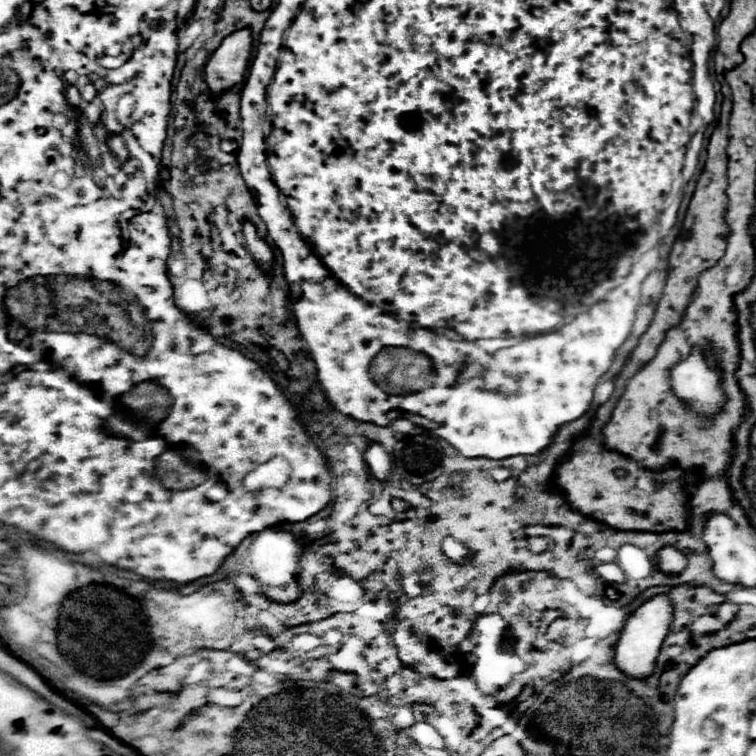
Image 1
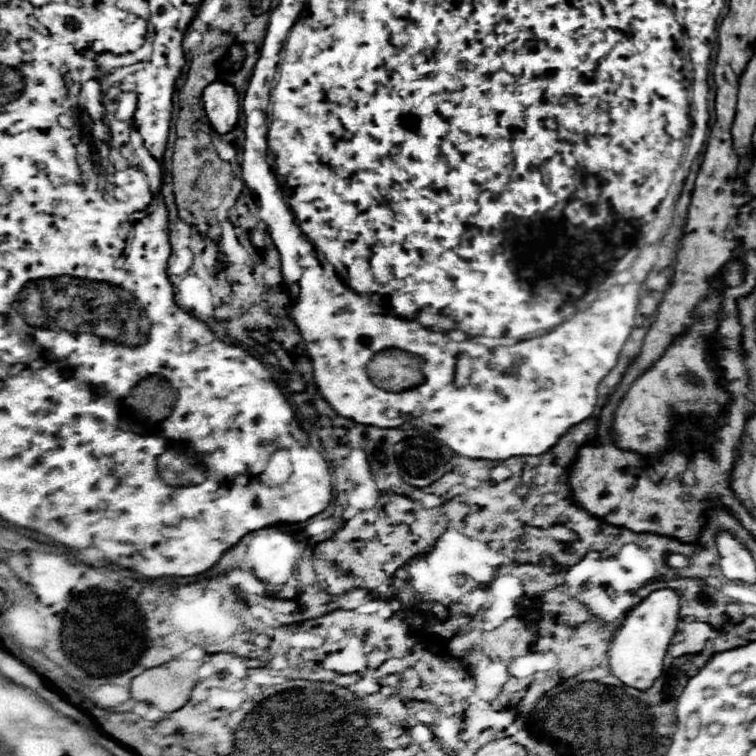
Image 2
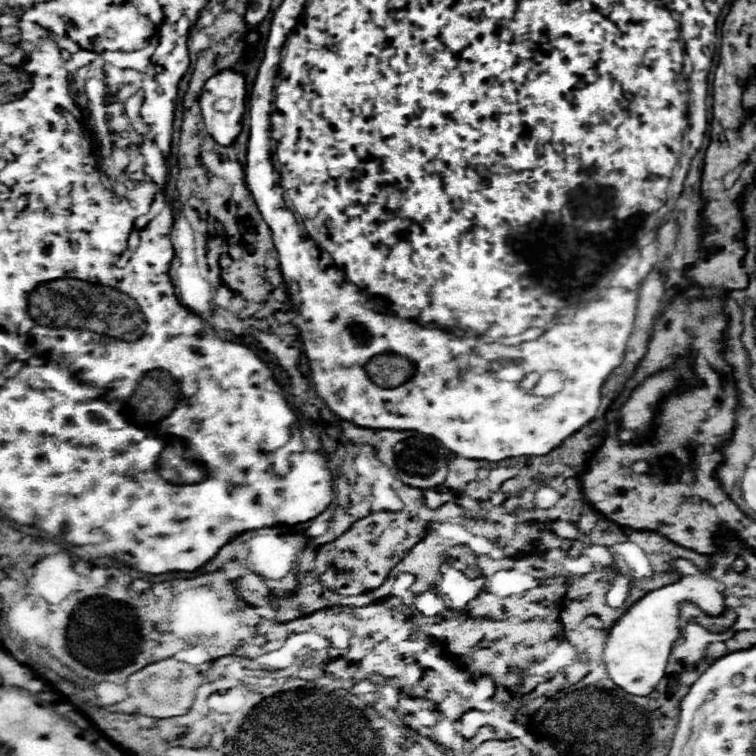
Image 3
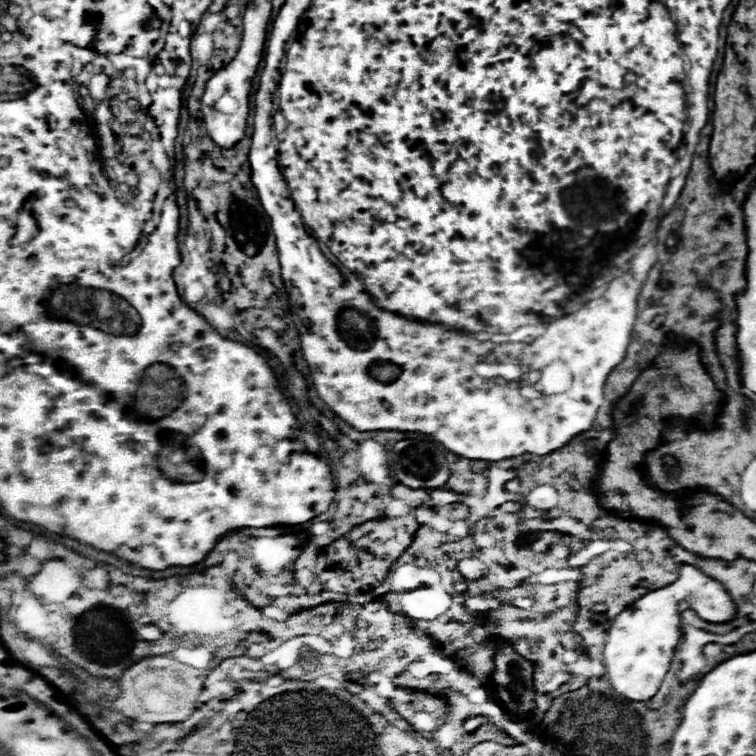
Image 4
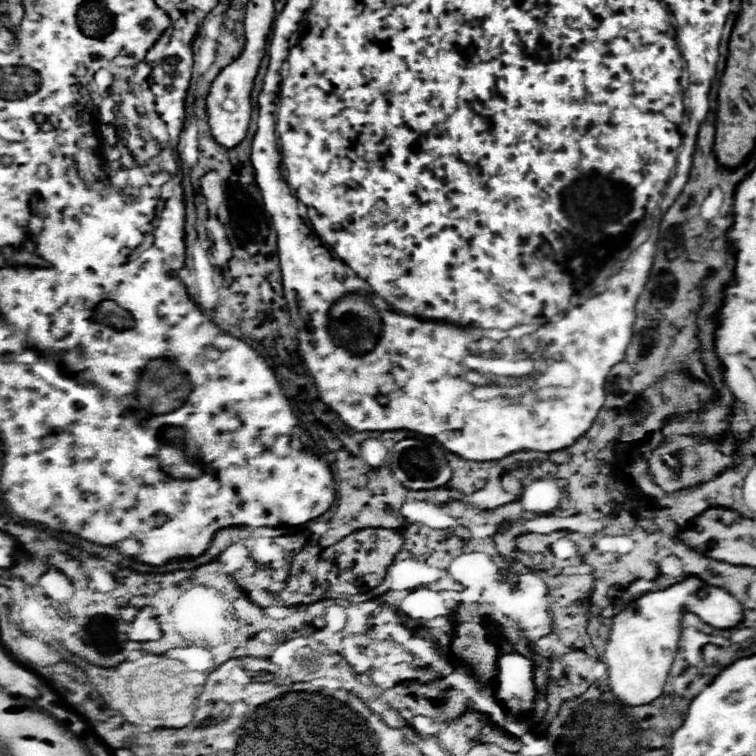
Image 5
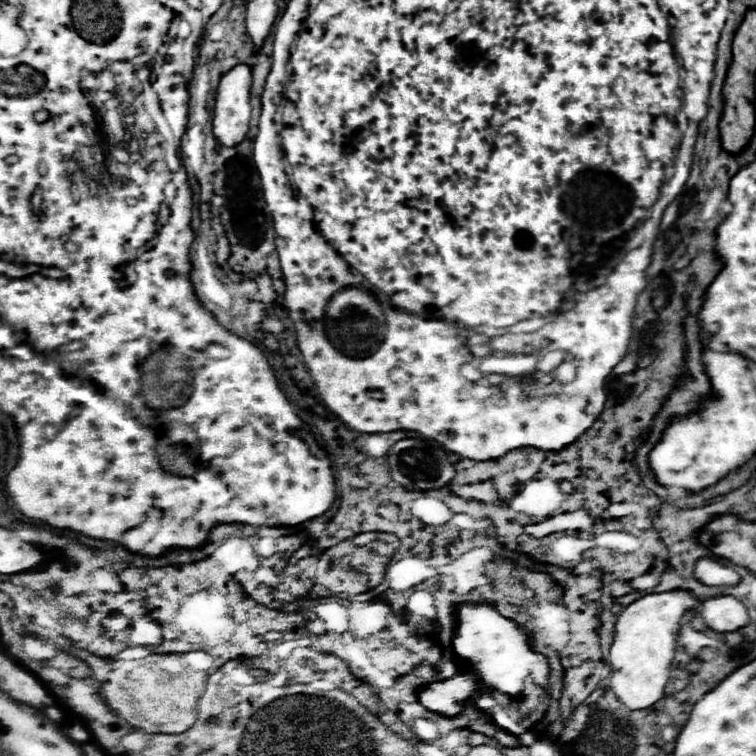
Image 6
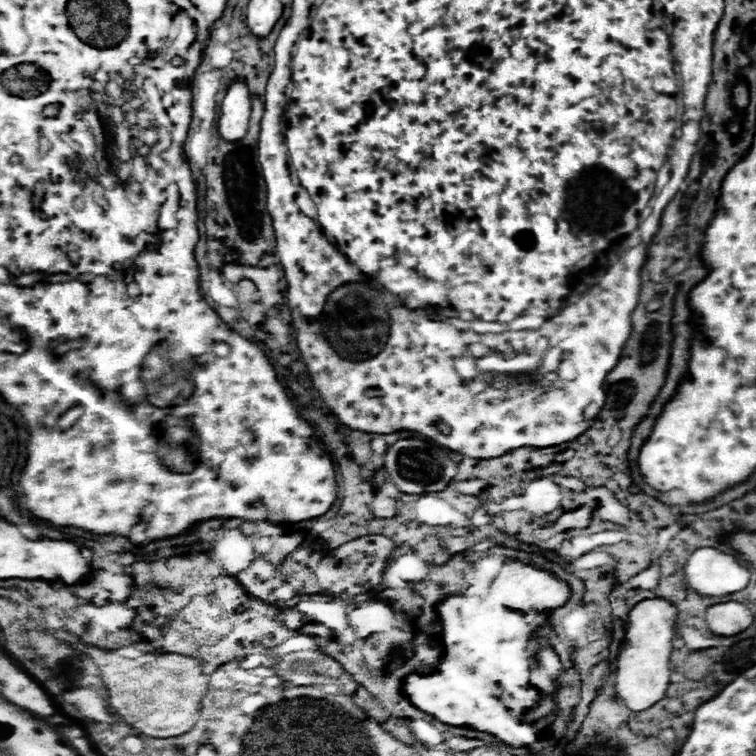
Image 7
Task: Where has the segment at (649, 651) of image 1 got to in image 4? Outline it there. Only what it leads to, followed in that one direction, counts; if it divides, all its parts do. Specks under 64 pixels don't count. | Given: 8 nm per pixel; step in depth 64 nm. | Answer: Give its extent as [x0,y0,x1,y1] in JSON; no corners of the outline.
[604,566,736,702]

